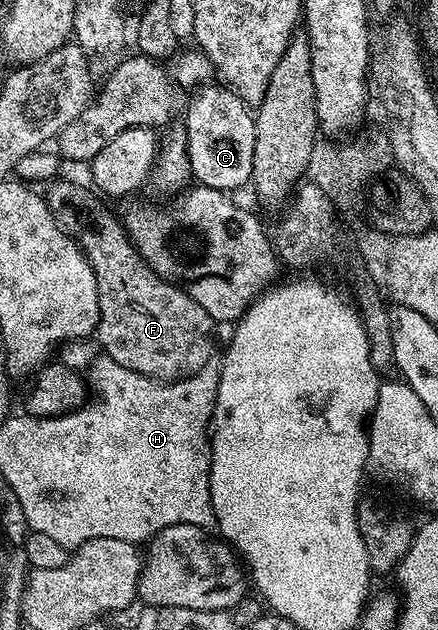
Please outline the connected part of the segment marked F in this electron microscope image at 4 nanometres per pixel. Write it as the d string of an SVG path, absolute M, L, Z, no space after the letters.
M53 180L47 186L49 189L48 193L46 192L46 200L57 221L80 246L90 267L94 267L100 312L100 321L96 325L94 337L95 340L100 340L100 345L104 348L101 349L103 356L114 359L114 363L122 363L122 367L130 367L130 371L138 371L158 381L180 381L206 367L206 363L214 357L212 353L214 322L210 314L185 289L162 279L144 262L144 257L124 232L123 220L117 214L115 217L91 188L83 189L72 181L60 180Z

